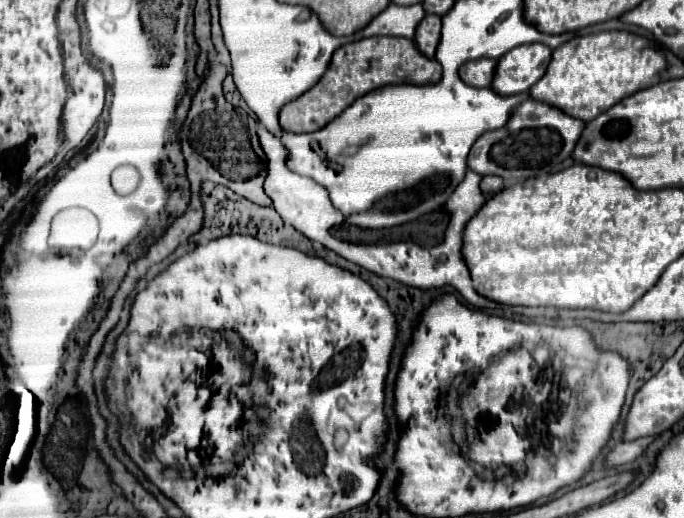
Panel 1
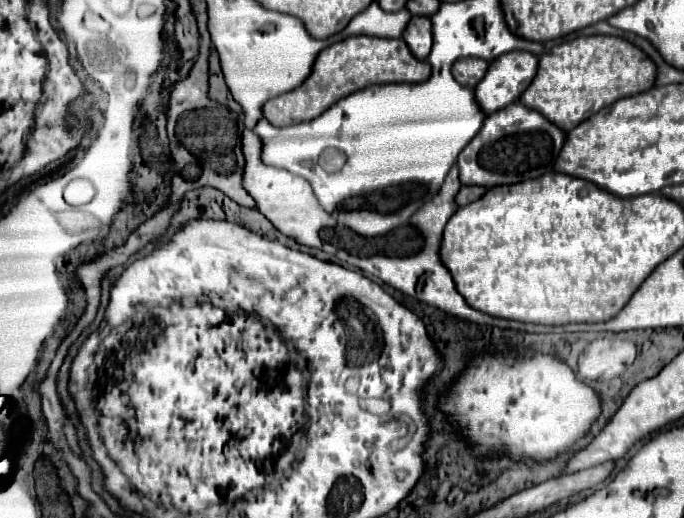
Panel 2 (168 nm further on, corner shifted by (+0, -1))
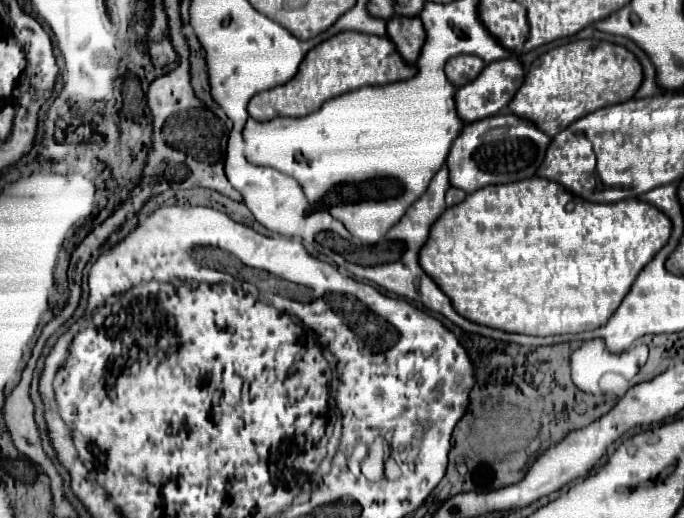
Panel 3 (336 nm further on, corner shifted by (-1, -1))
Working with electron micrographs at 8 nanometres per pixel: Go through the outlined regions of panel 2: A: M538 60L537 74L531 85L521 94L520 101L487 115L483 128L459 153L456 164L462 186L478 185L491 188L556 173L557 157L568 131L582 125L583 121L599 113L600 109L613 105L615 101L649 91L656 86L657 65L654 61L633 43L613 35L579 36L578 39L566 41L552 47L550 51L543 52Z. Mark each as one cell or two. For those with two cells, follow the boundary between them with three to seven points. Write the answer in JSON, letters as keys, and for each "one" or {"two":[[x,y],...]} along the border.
{"A":{"two":[[519,102],[540,112],[566,132]]}}

